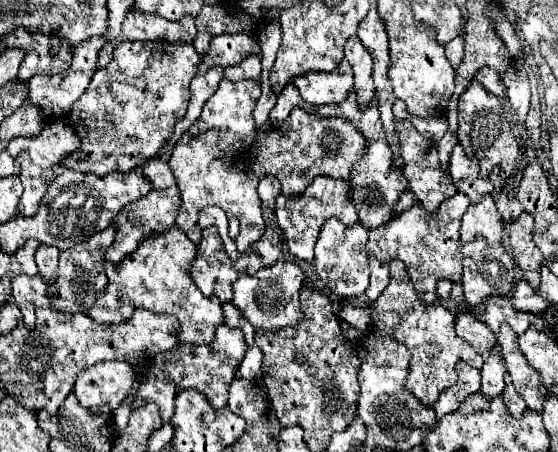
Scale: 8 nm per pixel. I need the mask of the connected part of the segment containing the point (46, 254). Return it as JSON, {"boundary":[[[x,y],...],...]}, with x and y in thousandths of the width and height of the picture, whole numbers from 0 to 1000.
{"boundary":[[[70,544],[70,553],[63,558],[63,580],[70,593],[70,606],[81,619],[99,619],[102,615],[102,597],[106,597],[106,549],[91,549],[91,544]]]}

